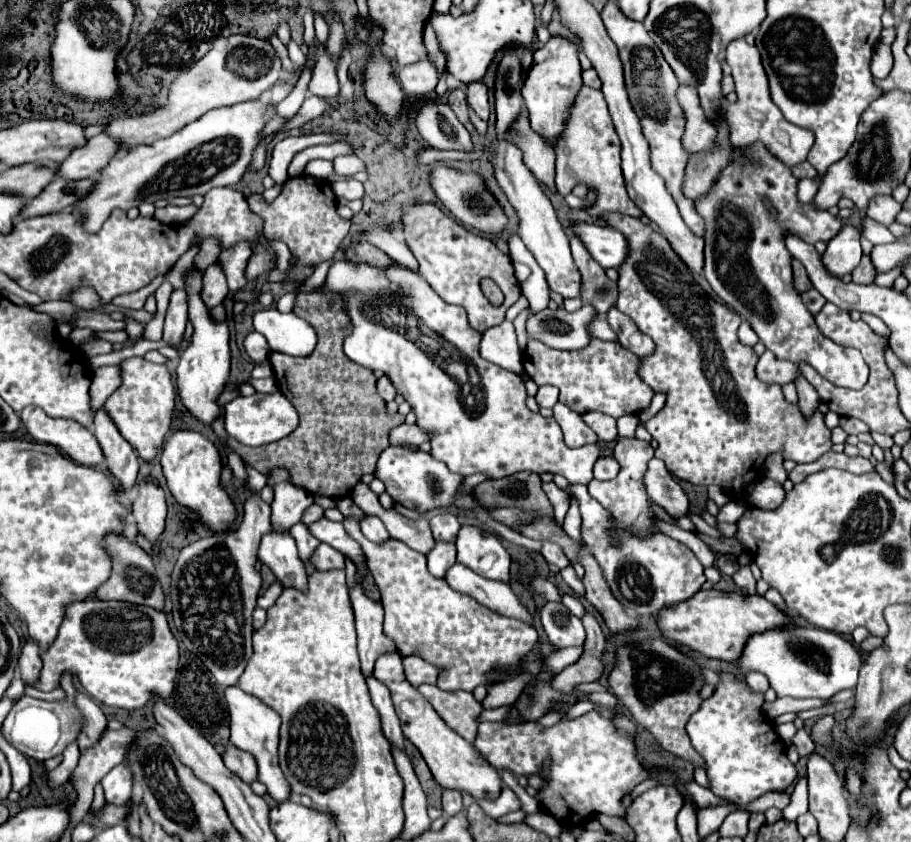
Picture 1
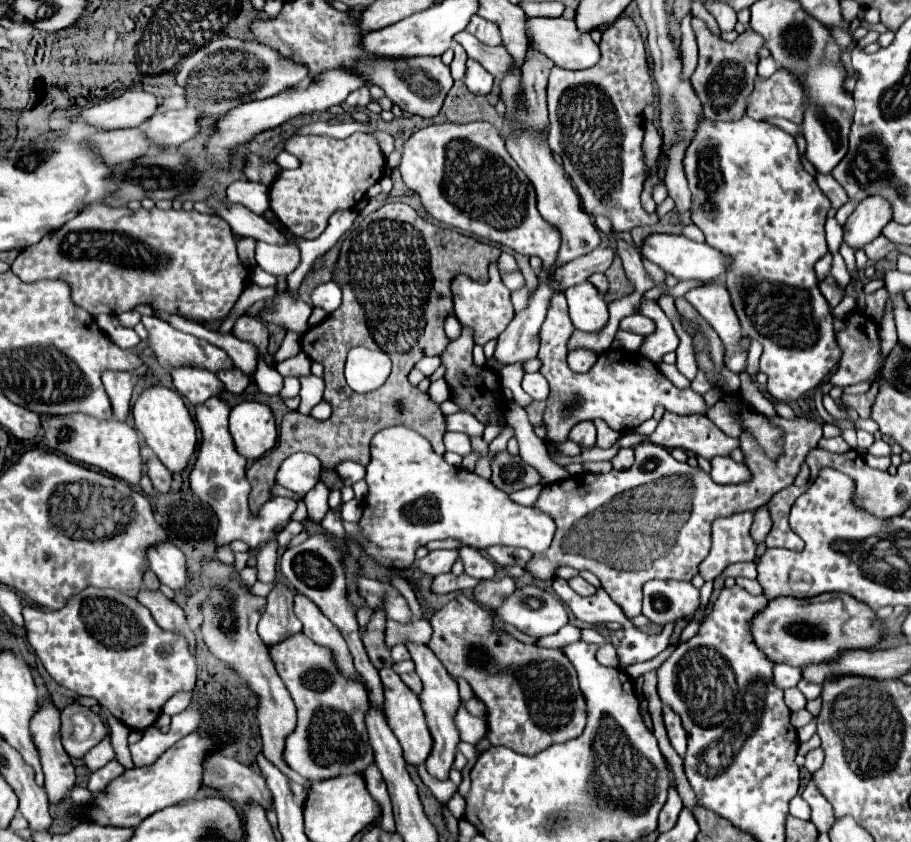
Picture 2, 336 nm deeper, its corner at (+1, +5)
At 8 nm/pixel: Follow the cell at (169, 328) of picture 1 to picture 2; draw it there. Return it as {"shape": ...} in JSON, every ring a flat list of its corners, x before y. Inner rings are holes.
{"shape":[[179,366,179,368,171,368,169,372,175,390,191,404,201,404,207,398,219,396,223,392,223,384,219,382,219,378,205,368]]}

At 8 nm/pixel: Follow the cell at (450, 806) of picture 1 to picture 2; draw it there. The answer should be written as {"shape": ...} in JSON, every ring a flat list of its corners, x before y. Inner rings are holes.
{"shape":[[405,642,413,662,417,664,417,674,423,682,423,692,421,692,421,704,423,704,423,710,427,714,427,724,429,724,429,730,431,730,431,736,433,736,433,752,429,754,425,766,427,766,427,772,431,776,435,776,437,780,447,780,449,778,449,770,453,766,453,758,455,758,455,746,459,742,459,732,453,724,453,716,457,712,457,708,461,706,461,700,459,700,459,692,457,692,457,682,455,678,451,678,447,674,447,670,443,668,443,664,439,662,439,658,429,650,429,646,421,646,421,644,415,644,415,642]]}

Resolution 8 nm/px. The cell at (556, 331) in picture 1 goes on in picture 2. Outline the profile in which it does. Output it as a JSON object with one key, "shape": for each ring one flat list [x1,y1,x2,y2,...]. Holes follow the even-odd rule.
{"shape":[[633,314,633,316,625,316,621,322,619,322,619,328,625,330,625,332,633,332,633,334,651,334,655,330,655,324,645,318,643,314]]}

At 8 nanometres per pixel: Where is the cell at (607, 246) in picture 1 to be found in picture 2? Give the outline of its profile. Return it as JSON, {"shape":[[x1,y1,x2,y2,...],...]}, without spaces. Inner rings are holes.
{"shape":[[651,234,643,240,643,244,639,248,641,248,641,256,645,260,655,262,663,272,675,276,677,280,711,280,711,278,719,278,727,270,727,264,729,264,729,258,719,254,709,244,693,242,693,240,685,238,683,234]]}

